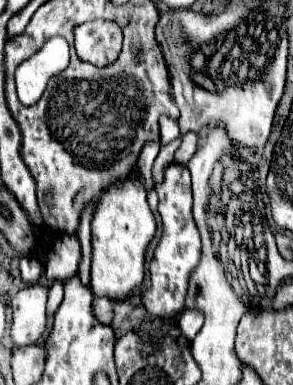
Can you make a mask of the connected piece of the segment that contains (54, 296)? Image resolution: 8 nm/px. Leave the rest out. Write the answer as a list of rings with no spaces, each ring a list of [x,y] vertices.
[[[54,282],[54,284],[50,286],[50,290],[48,290],[48,304],[46,304],[46,314],[48,314],[48,318],[52,318],[54,312],[58,310],[58,306],[60,306],[60,302],[62,302],[62,296],[64,296],[62,290],[64,290],[62,282]]]

